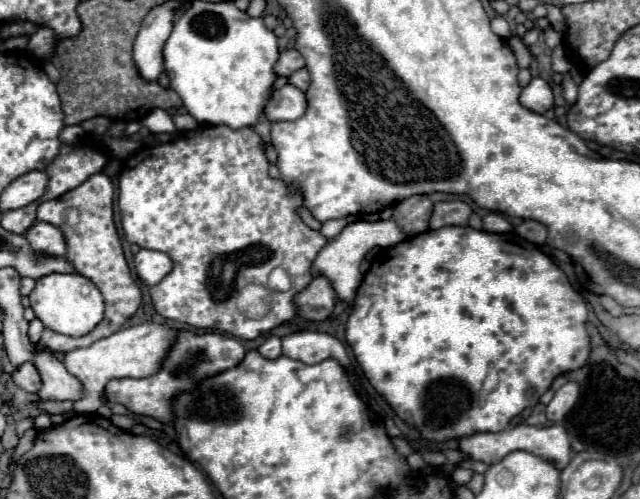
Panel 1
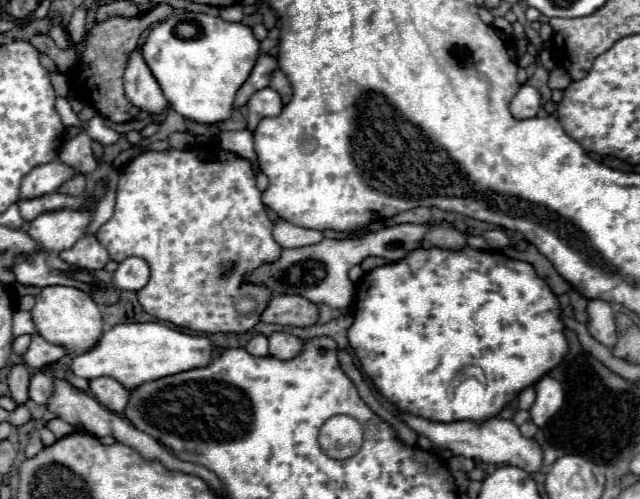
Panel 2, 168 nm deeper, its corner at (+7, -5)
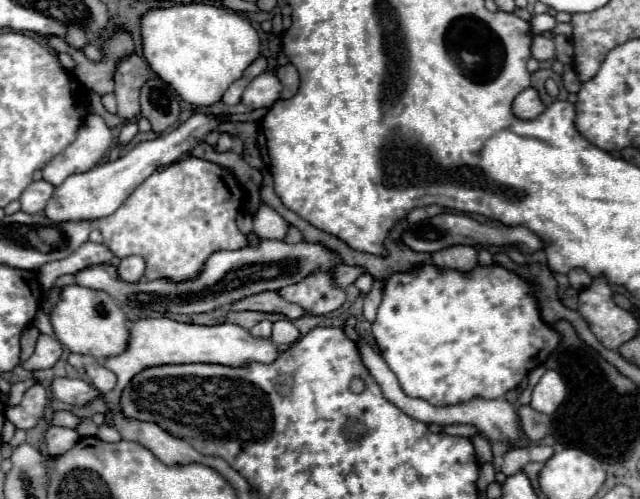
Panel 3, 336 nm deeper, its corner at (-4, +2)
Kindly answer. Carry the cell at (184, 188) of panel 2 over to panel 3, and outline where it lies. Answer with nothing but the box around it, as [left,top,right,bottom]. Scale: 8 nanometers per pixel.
[96,157,248,283]

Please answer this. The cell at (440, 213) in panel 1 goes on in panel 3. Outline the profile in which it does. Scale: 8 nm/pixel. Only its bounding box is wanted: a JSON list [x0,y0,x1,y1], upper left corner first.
[432,245,476,271]

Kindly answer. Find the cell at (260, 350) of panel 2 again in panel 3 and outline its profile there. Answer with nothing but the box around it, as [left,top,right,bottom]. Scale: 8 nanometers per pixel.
[250,321,272,339]

